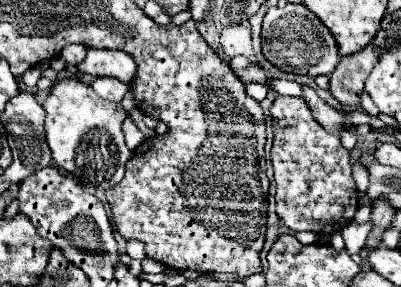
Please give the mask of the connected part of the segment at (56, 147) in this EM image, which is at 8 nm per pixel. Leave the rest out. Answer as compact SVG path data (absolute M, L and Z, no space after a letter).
M64 79L52 87L44 101L44 111L44 131L52 159L60 169L68 171L82 189L88 193L98 189L106 191L122 181L124 165L132 157L132 151L128 151L124 143L122 121L128 113L120 103L104 101L90 89L90 85L84 85L78 79Z

